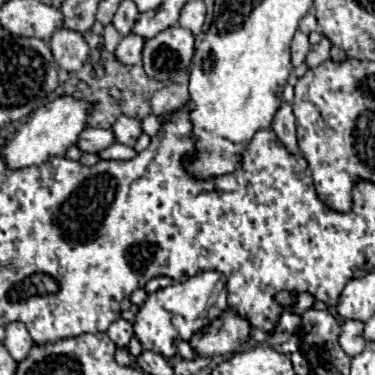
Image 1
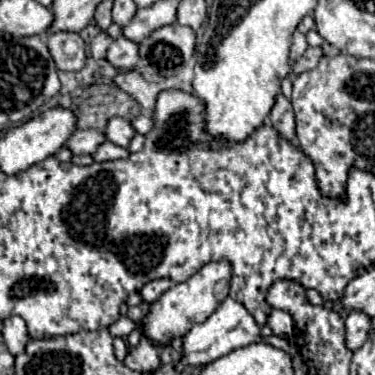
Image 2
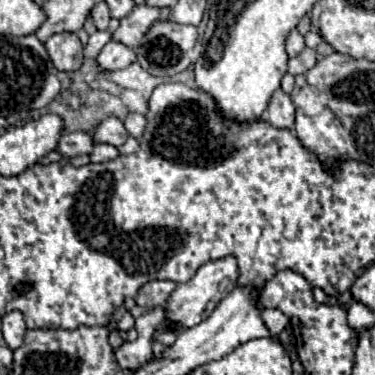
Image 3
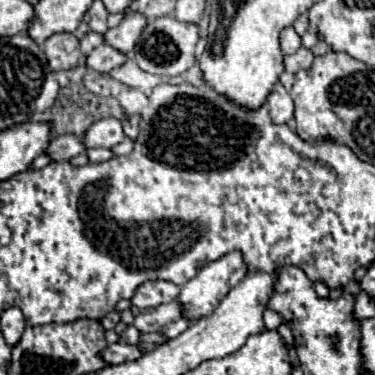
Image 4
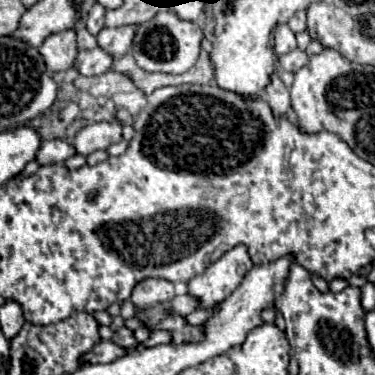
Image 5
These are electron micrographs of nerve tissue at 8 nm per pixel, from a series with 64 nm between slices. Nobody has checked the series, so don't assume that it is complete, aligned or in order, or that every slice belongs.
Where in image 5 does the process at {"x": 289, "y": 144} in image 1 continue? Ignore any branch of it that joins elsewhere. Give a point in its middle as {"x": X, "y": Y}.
{"x": 278, "y": 96}

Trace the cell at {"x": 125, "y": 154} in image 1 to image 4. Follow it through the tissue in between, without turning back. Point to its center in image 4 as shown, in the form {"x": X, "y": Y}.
{"x": 96, "y": 155}

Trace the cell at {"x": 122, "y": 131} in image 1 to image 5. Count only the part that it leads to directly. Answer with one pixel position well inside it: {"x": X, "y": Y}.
{"x": 97, "y": 136}

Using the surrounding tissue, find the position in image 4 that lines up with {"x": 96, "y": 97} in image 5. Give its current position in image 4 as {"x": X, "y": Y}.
{"x": 96, "y": 97}

